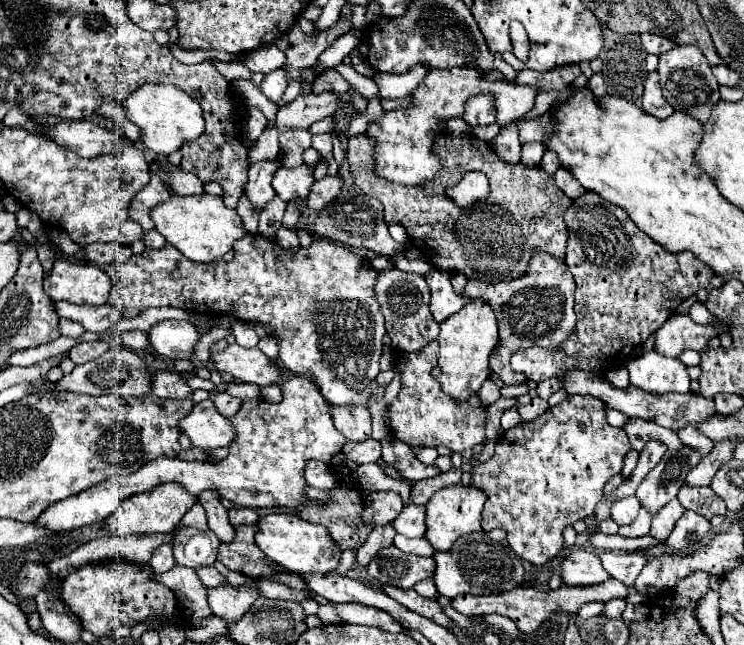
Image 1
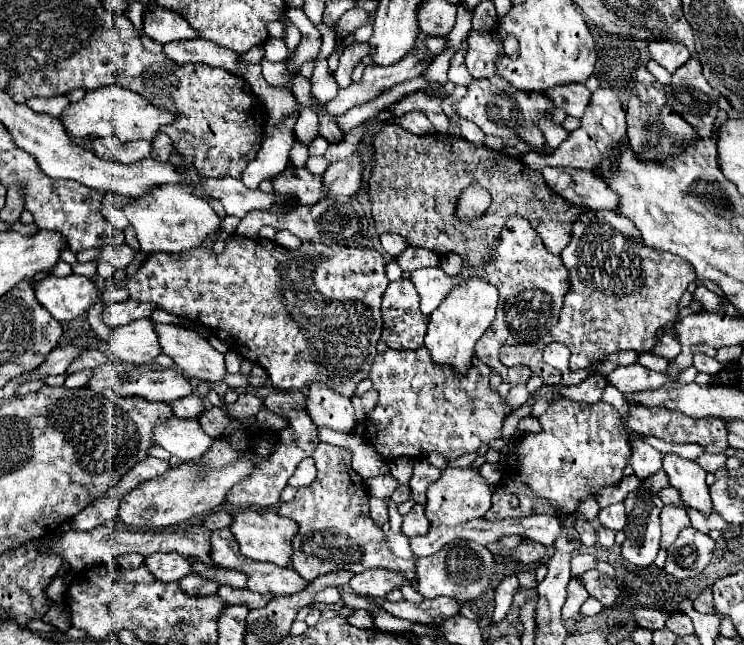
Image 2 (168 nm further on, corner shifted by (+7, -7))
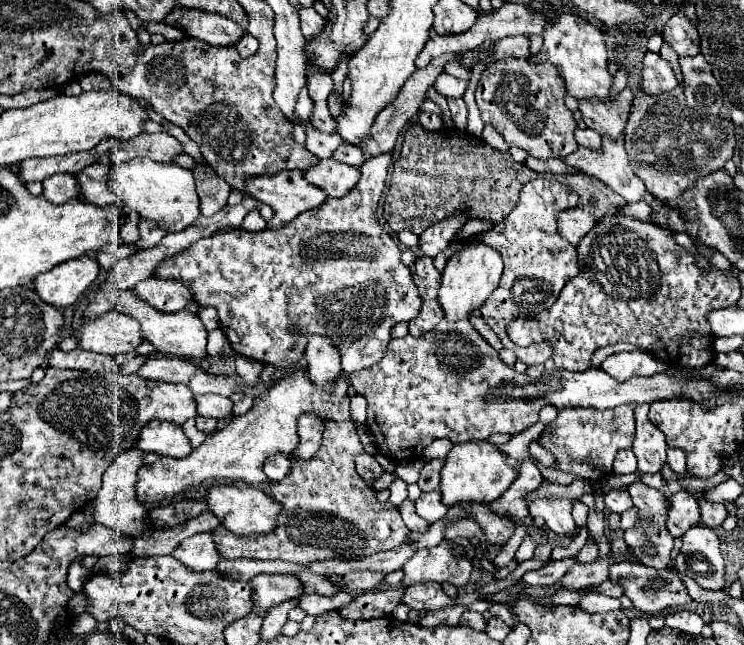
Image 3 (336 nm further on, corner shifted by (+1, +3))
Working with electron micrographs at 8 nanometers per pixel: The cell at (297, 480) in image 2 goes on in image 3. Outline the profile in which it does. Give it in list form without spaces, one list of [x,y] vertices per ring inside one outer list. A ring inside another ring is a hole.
[[[276,454],[276,456],[270,456],[266,462],[264,462],[264,474],[270,478],[270,480],[282,480],[290,470],[290,460],[282,454]]]

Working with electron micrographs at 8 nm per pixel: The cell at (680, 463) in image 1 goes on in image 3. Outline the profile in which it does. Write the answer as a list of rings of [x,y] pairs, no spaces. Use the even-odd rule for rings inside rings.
[[[636,480],[628,486],[628,492],[632,496],[632,502],[634,506],[638,508],[638,518],[644,520],[646,528],[644,532],[640,532],[638,528],[632,528],[632,530],[626,530],[624,532],[624,540],[628,546],[634,548],[634,554],[640,562],[644,562],[646,566],[652,566],[652,568],[666,568],[670,564],[670,552],[674,548],[674,538],[668,534],[666,530],[666,498],[660,490],[654,490],[650,486],[646,486],[644,482]]]

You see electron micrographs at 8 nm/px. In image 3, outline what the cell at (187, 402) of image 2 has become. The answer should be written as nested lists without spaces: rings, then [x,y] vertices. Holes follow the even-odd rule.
[[[206,394],[206,396],[196,396],[196,402],[198,402],[198,414],[204,418],[226,420],[232,414],[232,400],[230,398]]]

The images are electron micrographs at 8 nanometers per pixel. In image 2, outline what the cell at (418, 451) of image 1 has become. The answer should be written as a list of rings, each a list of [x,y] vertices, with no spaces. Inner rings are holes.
[[[396,458],[396,460],[390,460],[388,466],[390,466],[390,474],[400,484],[408,484],[408,480],[412,476],[412,468],[414,468],[414,460],[412,458]]]

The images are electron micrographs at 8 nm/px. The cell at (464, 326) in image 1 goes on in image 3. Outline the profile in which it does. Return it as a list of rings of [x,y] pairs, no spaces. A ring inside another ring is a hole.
[[[474,236],[456,238],[456,240],[462,242],[462,250],[458,250],[454,256],[448,258],[442,272],[442,284],[438,290],[438,298],[444,308],[444,314],[446,318],[452,320],[468,318],[470,310],[480,308],[486,302],[486,298],[492,294],[492,290],[496,290],[496,284],[500,282],[500,274],[502,274],[502,256],[498,250],[494,250],[492,246],[484,244],[480,238]]]

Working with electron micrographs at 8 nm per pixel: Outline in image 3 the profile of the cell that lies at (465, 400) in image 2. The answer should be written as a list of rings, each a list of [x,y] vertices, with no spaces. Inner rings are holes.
[[[444,318],[432,332],[422,334],[422,336],[418,336],[418,338],[414,338],[414,336],[410,336],[410,334],[404,336],[404,338],[392,338],[392,342],[388,344],[388,350],[386,350],[384,358],[382,358],[378,364],[374,364],[372,368],[352,372],[352,374],[350,374],[350,382],[352,382],[352,386],[356,388],[356,394],[360,394],[362,398],[366,398],[366,402],[368,402],[368,420],[366,420],[366,426],[368,426],[368,430],[374,434],[376,446],[378,446],[380,454],[384,454],[386,458],[390,458],[390,460],[394,460],[394,462],[412,460],[412,458],[422,456],[424,448],[426,448],[430,442],[438,440],[438,438],[448,438],[448,440],[452,440],[454,444],[462,444],[462,442],[470,442],[470,440],[486,440],[488,436],[500,434],[500,432],[502,432],[502,434],[518,434],[518,432],[522,432],[522,430],[526,430],[526,428],[530,428],[532,424],[538,422],[538,412],[540,412],[540,408],[546,406],[546,404],[556,406],[556,408],[584,406],[584,408],[606,410],[606,408],[616,408],[616,406],[620,406],[620,404],[652,404],[652,402],[656,402],[656,400],[674,398],[674,396],[680,396],[680,394],[688,394],[690,398],[708,398],[708,394],[714,394],[714,392],[722,390],[722,386],[710,384],[710,382],[706,382],[706,380],[692,380],[692,378],[672,380],[672,378],[668,378],[668,376],[664,376],[664,374],[654,374],[654,376],[650,376],[650,378],[640,378],[640,376],[636,376],[636,378],[628,378],[628,382],[616,382],[616,380],[608,378],[608,374],[604,374],[604,370],[600,370],[600,368],[588,368],[588,370],[584,370],[584,372],[568,372],[568,370],[556,370],[556,368],[554,368],[554,370],[550,370],[550,372],[544,372],[540,378],[530,378],[528,374],[518,374],[512,366],[504,364],[504,362],[500,360],[498,350],[494,350],[494,348],[474,330],[474,326],[470,324],[470,320],[450,322],[448,318]]]

